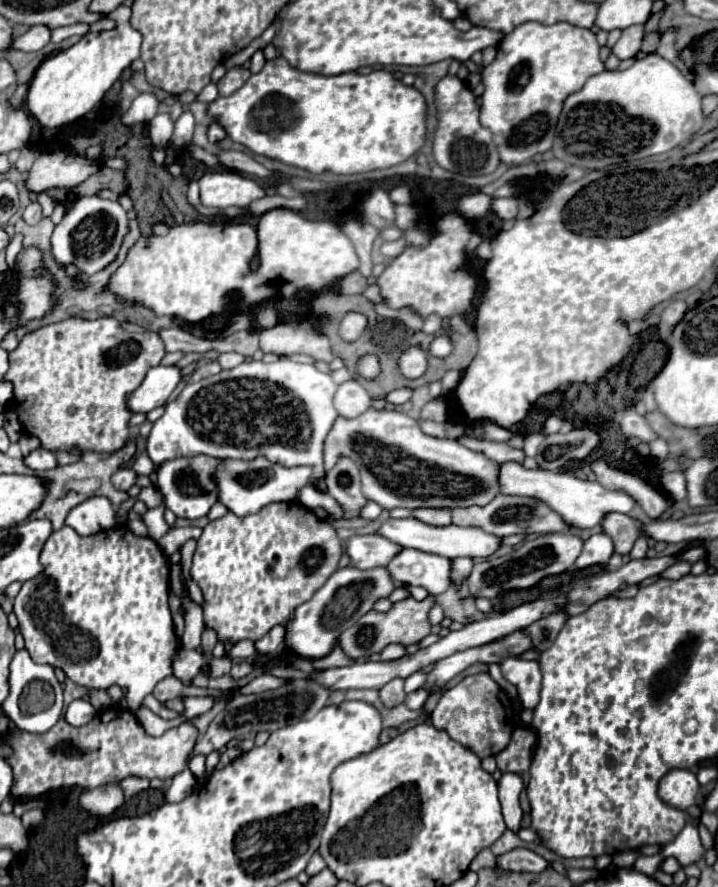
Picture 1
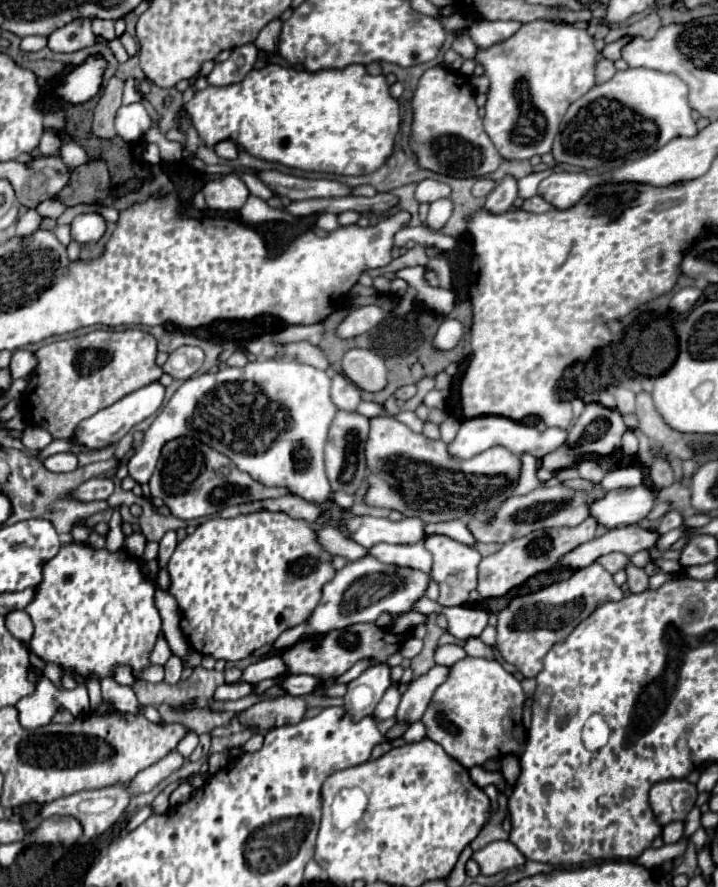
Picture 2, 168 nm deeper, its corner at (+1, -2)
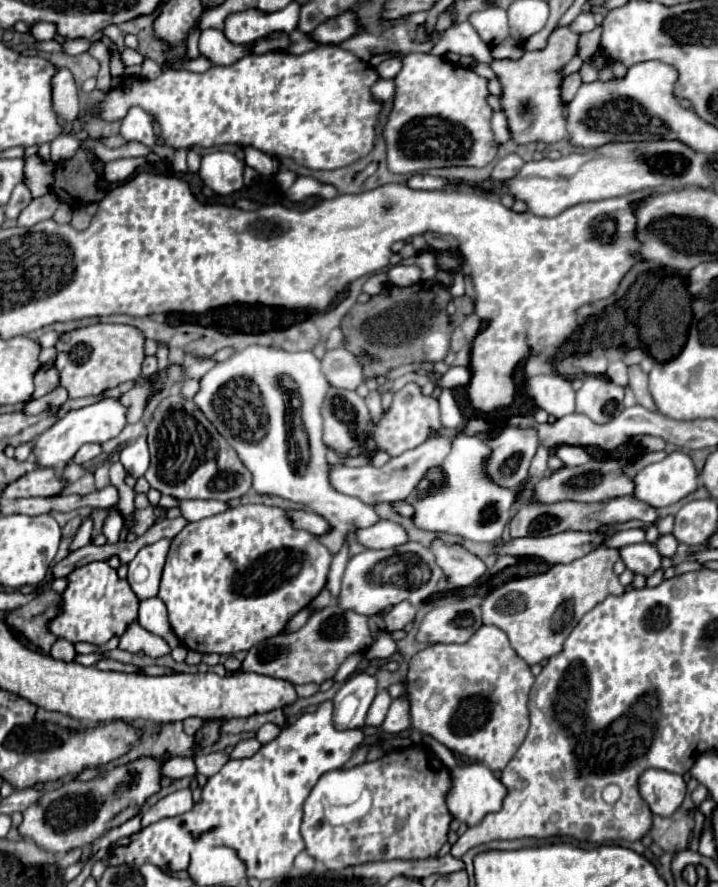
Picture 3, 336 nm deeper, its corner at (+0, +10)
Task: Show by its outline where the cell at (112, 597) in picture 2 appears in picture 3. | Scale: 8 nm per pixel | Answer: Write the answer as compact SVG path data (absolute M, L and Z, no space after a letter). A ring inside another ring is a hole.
M94 561L86 567L80 567L68 575L70 585L62 593L62 609L60 615L50 623L50 631L58 637L64 637L72 643L92 643L92 645L104 645L114 635L122 635L124 629L138 619L138 597L134 597L134 591L130 589L126 579L120 579L116 571L104 563Z

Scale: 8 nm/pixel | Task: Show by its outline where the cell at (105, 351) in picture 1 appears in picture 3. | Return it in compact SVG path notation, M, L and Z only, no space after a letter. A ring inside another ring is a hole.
M96 323L84 329L68 331L56 343L60 371L60 385L68 389L72 399L100 395L106 389L114 389L124 381L132 381L142 371L144 359L144 335L130 325Z

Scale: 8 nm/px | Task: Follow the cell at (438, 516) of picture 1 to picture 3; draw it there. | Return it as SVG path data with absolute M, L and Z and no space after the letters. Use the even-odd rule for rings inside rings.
M434 541L430 549L436 555L438 567L448 577L450 587L470 587L486 573L484 561L458 545L450 547L442 541Z

